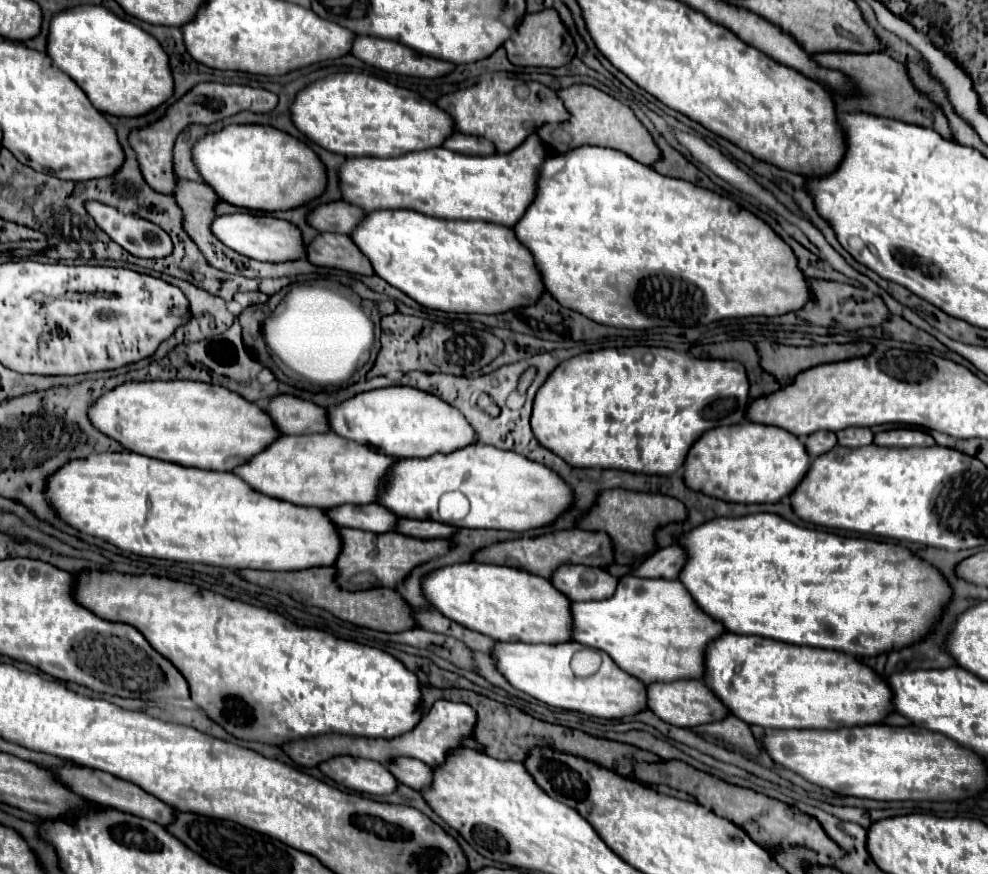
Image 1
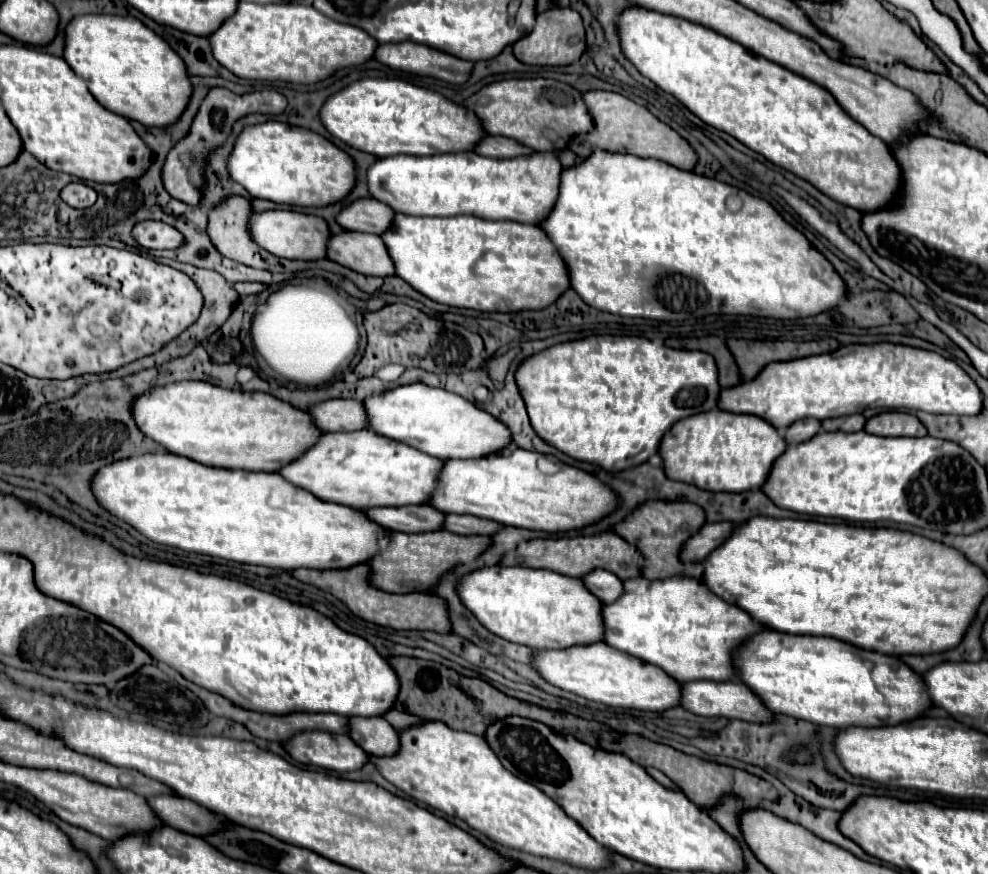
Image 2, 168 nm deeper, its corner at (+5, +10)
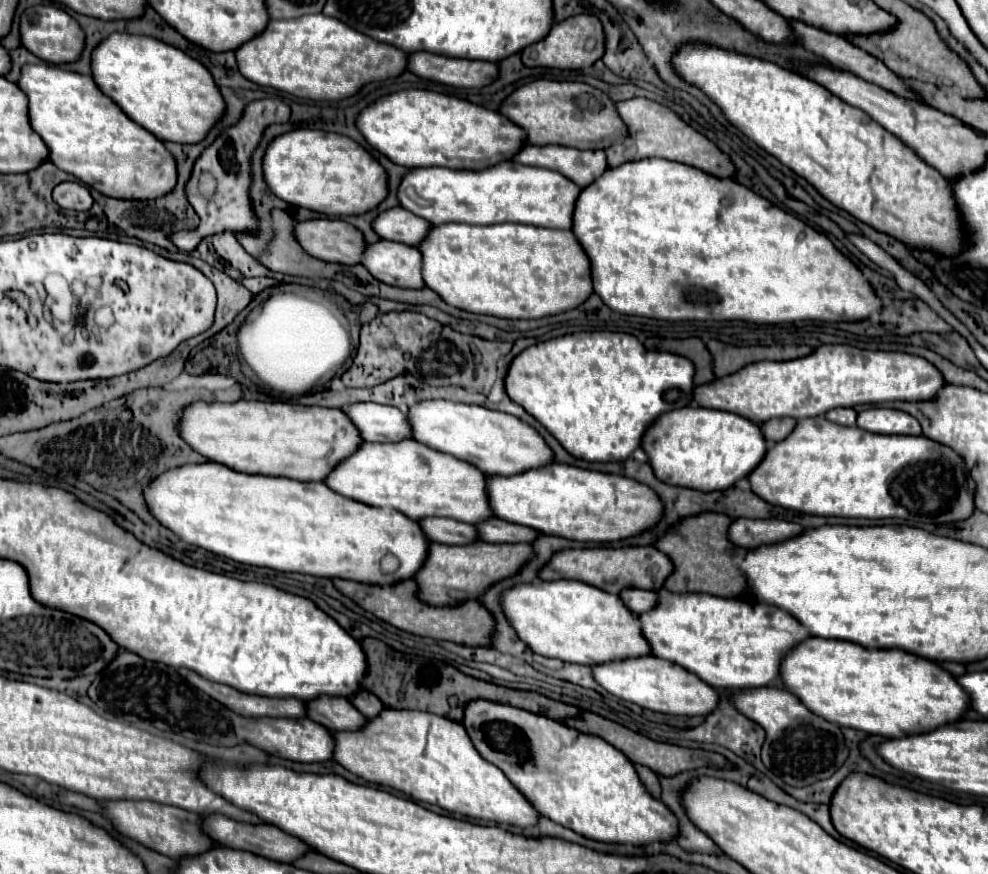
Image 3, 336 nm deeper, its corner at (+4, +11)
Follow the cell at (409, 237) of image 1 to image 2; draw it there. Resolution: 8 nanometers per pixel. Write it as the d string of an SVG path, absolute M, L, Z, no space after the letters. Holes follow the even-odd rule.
M395 214L389 230L379 234L393 260L395 274L427 298L455 308L481 312L539 310L569 288L567 270L545 232L521 222L483 220L475 216L421 218Z

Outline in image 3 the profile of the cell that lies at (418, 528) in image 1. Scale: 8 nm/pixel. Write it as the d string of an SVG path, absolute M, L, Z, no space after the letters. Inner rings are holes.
M498 517L488 519L476 527L480 533L480 539L486 543L532 543L536 541L536 537L540 537L540 533L530 527L508 523Z

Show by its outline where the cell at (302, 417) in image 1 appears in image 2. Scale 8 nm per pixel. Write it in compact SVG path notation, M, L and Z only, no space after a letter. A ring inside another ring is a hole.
M325 400L311 404L309 416L321 432L349 432L365 428L365 410L357 400Z

